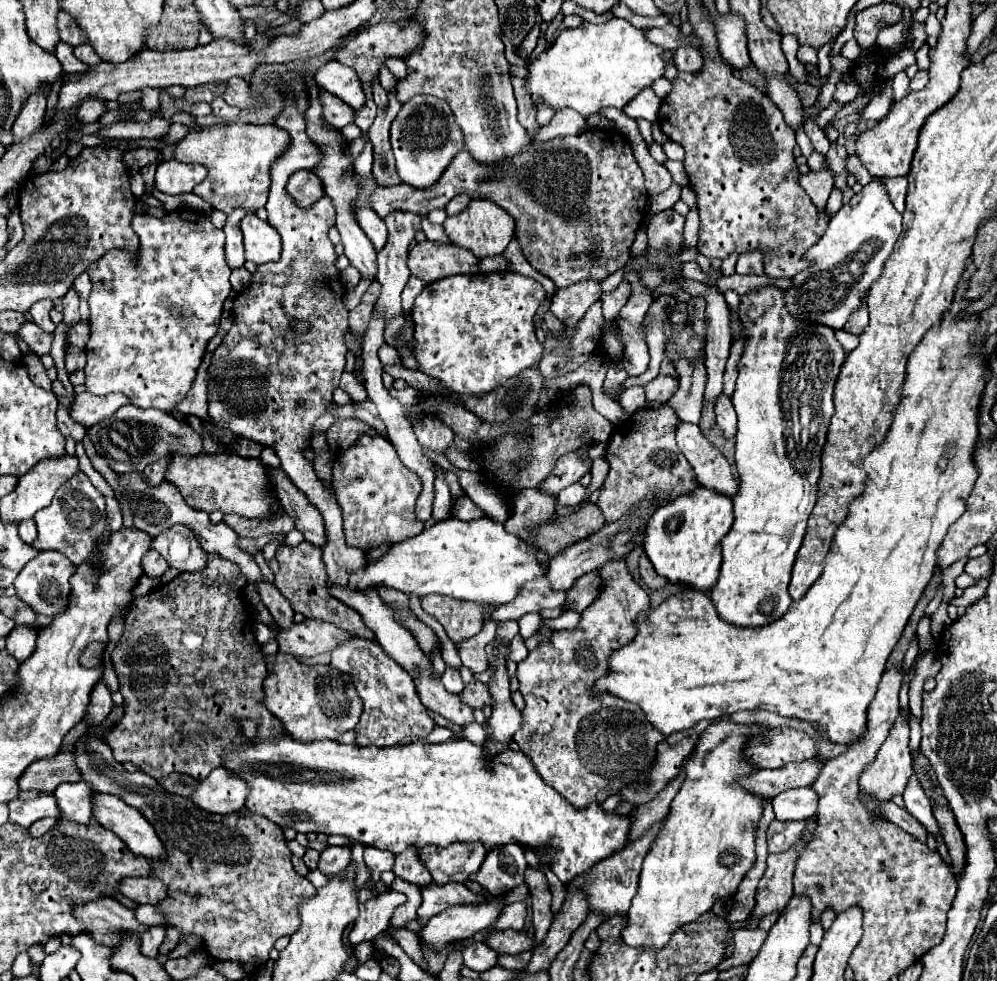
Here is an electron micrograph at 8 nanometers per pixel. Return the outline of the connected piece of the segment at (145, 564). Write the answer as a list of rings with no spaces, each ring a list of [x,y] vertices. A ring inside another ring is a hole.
[[[150,548],[148,556],[144,556],[142,560],[142,568],[146,576],[162,576],[168,570],[168,562],[156,550]]]

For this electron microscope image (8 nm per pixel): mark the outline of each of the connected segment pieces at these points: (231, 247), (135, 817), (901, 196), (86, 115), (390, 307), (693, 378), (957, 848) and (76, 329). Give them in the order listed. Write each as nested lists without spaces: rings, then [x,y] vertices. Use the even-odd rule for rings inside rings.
[[[244,208],[234,210],[232,214],[228,214],[226,226],[224,226],[224,232],[226,232],[226,260],[228,260],[228,266],[232,270],[244,266],[244,262],[246,262],[244,246],[242,246],[242,232],[240,232],[240,220],[246,214],[250,214],[250,210],[244,210]]]
[[[110,794],[96,796],[94,806],[94,818],[104,828],[112,830],[130,848],[130,852],[150,860],[164,860],[166,854],[162,840],[136,808]]]
[[[898,176],[898,178],[884,178],[882,180],[884,186],[888,188],[890,200],[896,206],[898,212],[904,212],[904,200],[906,200],[906,190],[908,190],[908,180],[906,176]]]
[[[88,98],[88,100],[84,100],[84,102],[80,104],[80,108],[78,108],[76,124],[94,124],[94,122],[98,122],[98,118],[102,116],[102,112],[106,112],[104,100]]]
[[[392,212],[384,218],[386,226],[388,226],[388,242],[386,246],[378,252],[378,272],[376,272],[376,280],[382,284],[382,294],[376,302],[376,310],[384,312],[386,320],[394,318],[396,314],[402,312],[400,306],[400,292],[406,286],[408,278],[410,278],[410,270],[406,266],[408,260],[408,246],[414,240],[414,234],[420,230],[420,216],[412,214],[412,212]]]
[[[678,360],[674,366],[680,374],[680,386],[666,404],[680,416],[682,422],[698,424],[700,410],[702,410],[704,386],[706,386],[704,360],[696,360],[696,362]]]
[[[932,802],[932,812],[934,812],[934,818],[938,820],[940,824],[940,830],[942,830],[942,836],[944,836],[944,842],[948,846],[948,852],[952,856],[952,864],[954,864],[954,870],[956,870],[956,876],[962,872],[964,864],[966,864],[966,846],[964,846],[964,838],[958,830],[958,824],[956,824],[956,818],[954,814],[950,812],[950,808],[946,806],[940,806],[936,802]]]
[[[88,320],[80,321],[76,324],[68,334],[68,344],[78,346],[78,348],[86,348],[86,342],[90,337],[90,324]]]

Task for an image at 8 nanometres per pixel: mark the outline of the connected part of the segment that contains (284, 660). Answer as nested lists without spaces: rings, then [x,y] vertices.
[[[282,652],[274,654],[272,658],[266,658],[266,668],[268,668],[268,676],[264,680],[264,692],[266,692],[264,706],[284,722],[286,732],[294,740],[300,740],[300,742],[312,742],[322,738],[336,740],[340,734],[354,730],[354,726],[358,724],[360,712],[362,712],[362,700],[358,698],[352,686],[352,680],[348,676],[344,678],[342,672],[336,672],[334,668],[322,666],[322,664],[306,666],[298,662],[294,656],[284,656]]]

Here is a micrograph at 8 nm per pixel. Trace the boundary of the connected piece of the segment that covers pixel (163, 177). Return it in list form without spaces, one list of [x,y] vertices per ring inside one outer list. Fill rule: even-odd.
[[[166,160],[158,164],[156,188],[164,194],[186,194],[192,192],[206,176],[202,164],[184,164],[178,160]]]

